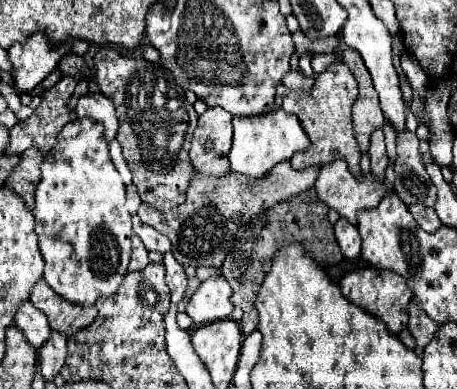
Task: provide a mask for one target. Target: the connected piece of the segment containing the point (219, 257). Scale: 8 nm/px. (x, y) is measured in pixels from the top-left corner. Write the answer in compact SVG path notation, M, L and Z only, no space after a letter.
M289 161L273 167L273 171L269 171L265 179L245 179L235 171L229 171L223 177L201 175L199 171L193 171L191 183L185 193L187 199L177 207L177 219L173 219L173 209L157 211L155 207L149 207L145 203L139 205L137 215L141 217L143 223L155 227L159 233L171 239L173 243L171 253L181 265L221 267L233 245L235 233L241 225L249 223L251 217L259 215L263 209L271 207L273 203L285 201L301 191L311 189L317 181L319 171L321 167L305 167L297 171L291 167Z

